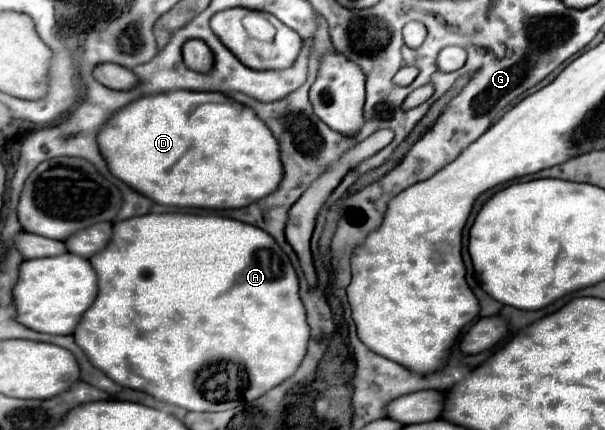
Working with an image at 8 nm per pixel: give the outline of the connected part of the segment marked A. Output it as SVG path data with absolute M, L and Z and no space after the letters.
M150 213L140 217L130 217L114 223L114 231L106 249L90 257L90 263L98 275L98 297L92 307L82 315L72 337L76 345L86 353L88 361L106 373L112 381L122 387L144 391L158 401L184 407L188 411L226 411L240 403L254 401L262 397L272 387L288 379L306 355L306 343L310 337L310 327L306 323L304 305L298 297L298 277L288 255L278 247L278 243L262 229L218 215L192 215L192 213Z

